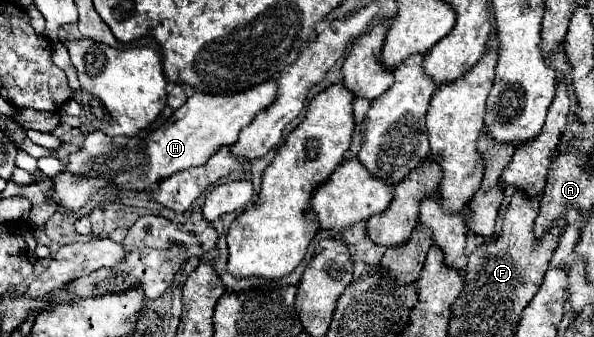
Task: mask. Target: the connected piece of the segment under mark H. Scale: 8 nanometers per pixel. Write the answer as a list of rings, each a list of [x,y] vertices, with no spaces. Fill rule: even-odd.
[[[269,79],[261,85],[235,91],[235,93],[201,93],[195,91],[179,111],[175,111],[167,121],[159,123],[147,137],[109,137],[101,131],[87,135],[81,151],[71,153],[67,169],[53,179],[55,193],[53,199],[69,211],[81,209],[87,199],[101,191],[105,193],[107,181],[111,181],[119,191],[135,189],[145,191],[159,183],[163,177],[175,175],[195,165],[203,165],[211,153],[221,145],[233,145],[239,139],[243,127],[247,127],[257,113],[265,111],[277,99],[277,81]]]

